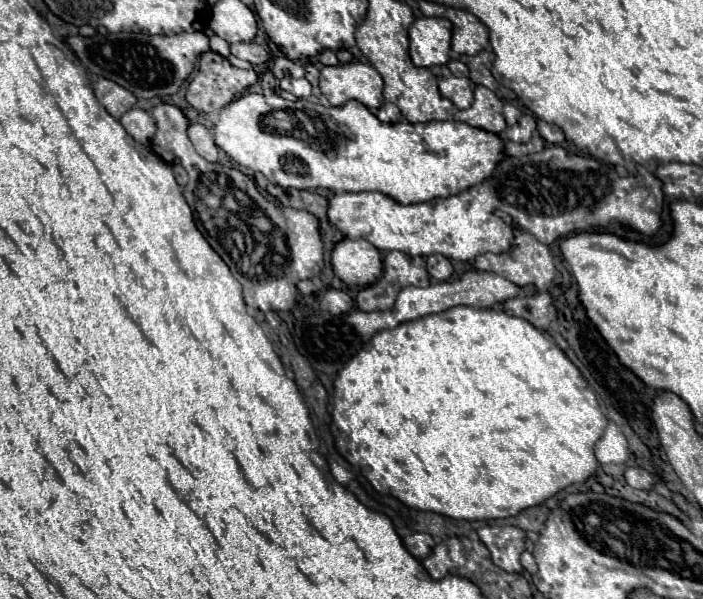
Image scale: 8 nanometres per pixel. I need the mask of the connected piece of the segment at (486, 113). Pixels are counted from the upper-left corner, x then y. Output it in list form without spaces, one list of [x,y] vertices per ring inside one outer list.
[[[476,86],[474,104],[468,110],[456,110],[454,120],[468,122],[470,126],[500,134],[506,130],[504,122],[503,102],[486,86]]]

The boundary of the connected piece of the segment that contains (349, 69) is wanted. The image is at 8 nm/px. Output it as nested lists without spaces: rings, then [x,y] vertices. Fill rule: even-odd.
[[[362,62],[322,68],[320,90],[332,106],[342,106],[348,100],[358,100],[366,108],[380,108],[384,102],[382,76],[374,66]]]

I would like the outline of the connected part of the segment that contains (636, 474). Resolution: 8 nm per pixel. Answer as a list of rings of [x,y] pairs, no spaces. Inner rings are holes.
[[[628,468],[624,472],[626,476],[626,482],[632,486],[632,488],[642,488],[642,490],[648,490],[654,486],[654,478],[650,472],[646,472],[644,468]]]

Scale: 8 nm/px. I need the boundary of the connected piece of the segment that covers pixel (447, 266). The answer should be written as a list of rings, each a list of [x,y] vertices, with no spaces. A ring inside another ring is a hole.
[[[432,254],[426,258],[426,270],[434,280],[448,280],[452,274],[452,262],[442,254]]]

